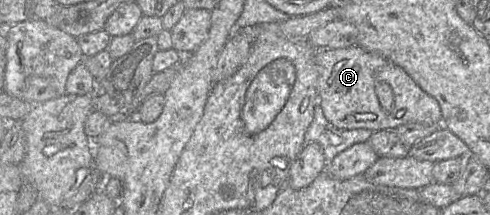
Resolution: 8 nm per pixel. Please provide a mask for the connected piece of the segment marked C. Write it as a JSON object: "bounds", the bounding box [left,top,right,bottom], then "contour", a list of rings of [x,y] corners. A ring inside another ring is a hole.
{"bounds":[314,46,442,131],"contour":[[[360,46],[317,49],[314,63],[318,71],[318,92],[324,116],[340,129],[365,128],[371,131],[394,129],[406,123],[442,126],[438,101],[423,91],[400,66],[380,54]],[[385,82],[393,91],[393,107],[384,109],[377,97],[376,83]]]}

